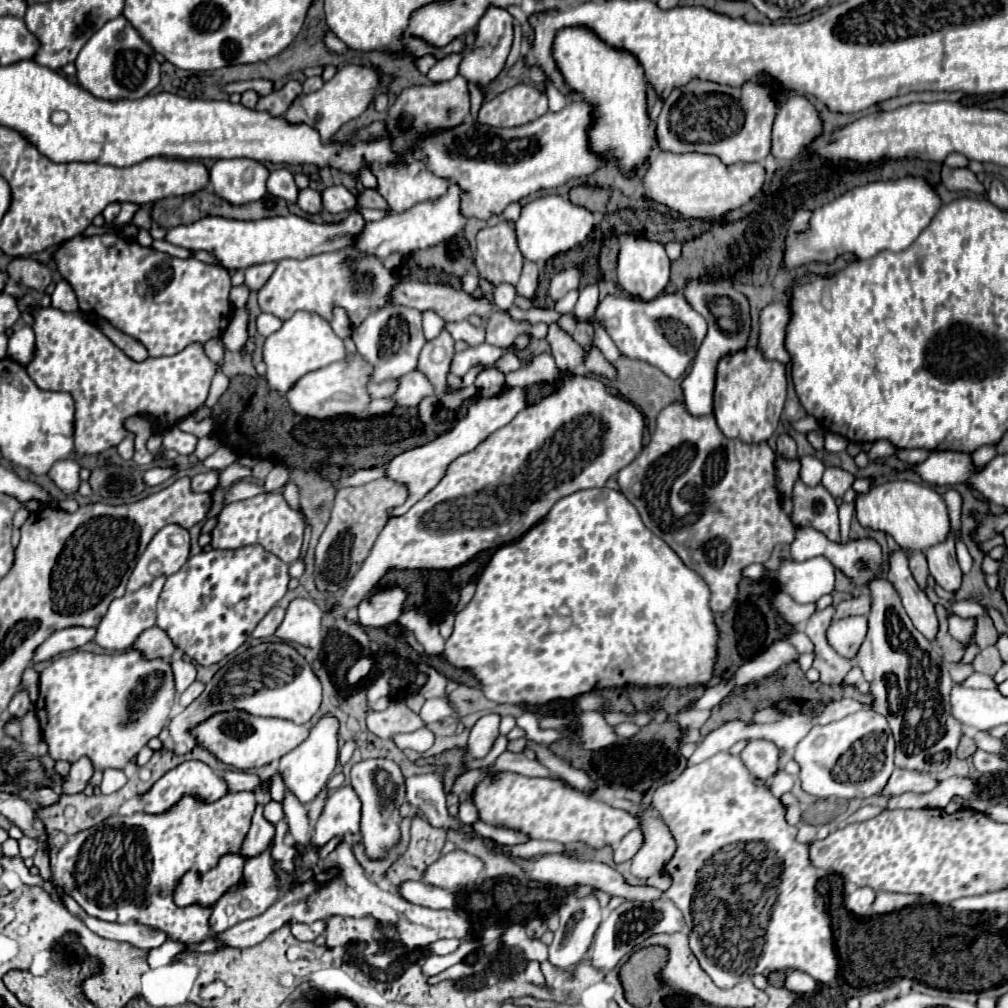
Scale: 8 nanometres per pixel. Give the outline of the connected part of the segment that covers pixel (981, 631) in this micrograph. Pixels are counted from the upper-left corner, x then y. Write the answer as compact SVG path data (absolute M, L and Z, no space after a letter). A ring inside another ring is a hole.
M988 615L978 617L978 627L976 627L976 635L974 635L974 643L978 647L990 647L998 641L998 633L994 629L994 623Z

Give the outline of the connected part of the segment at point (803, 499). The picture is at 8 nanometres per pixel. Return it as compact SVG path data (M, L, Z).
M802 481L796 483L792 493L792 523L796 527L812 527L824 533L830 541L840 541L838 527L838 507L834 497L822 487L808 487Z

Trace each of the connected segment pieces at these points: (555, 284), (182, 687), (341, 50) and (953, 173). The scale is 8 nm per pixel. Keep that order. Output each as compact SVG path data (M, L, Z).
M566 269L566 271L560 271L552 277L550 281L550 297L554 301L558 301L560 297L564 297L568 291L576 289L578 287L578 281L580 281L580 271L578 269Z
M170 661L172 671L174 671L174 681L176 681L176 693L182 695L194 681L196 681L196 665L192 661Z
M329 30L326 31L325 44L332 52L339 55L345 54L348 50L346 44Z
M942 165L942 183L950 189L950 191L974 191L974 193L984 193L982 183L978 183L976 175L962 167L962 169L952 169L948 165Z

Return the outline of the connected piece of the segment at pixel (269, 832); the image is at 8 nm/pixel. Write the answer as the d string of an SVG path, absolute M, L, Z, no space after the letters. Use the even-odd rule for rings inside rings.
M256 805L250 829L242 843L242 851L248 855L260 855L274 837L274 827L262 817L262 805Z

